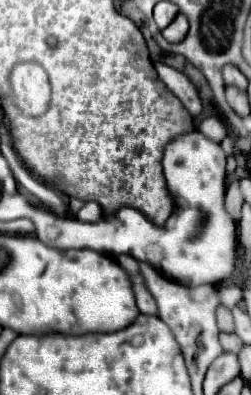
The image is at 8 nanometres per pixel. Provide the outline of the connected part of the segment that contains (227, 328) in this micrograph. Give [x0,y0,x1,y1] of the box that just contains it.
[217,307,235,333]

